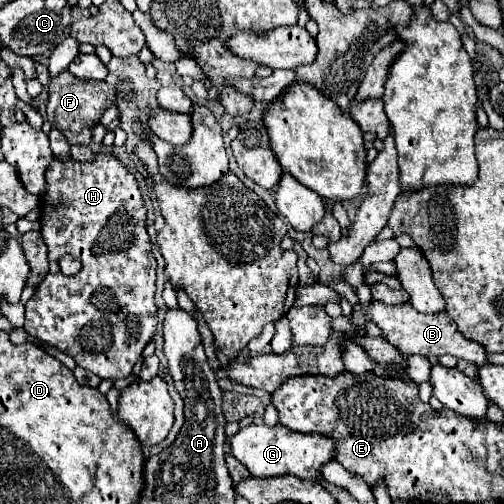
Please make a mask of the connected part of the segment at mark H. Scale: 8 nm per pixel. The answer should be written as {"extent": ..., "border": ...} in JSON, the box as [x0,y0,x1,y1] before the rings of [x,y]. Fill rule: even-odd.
{"extent":[25,154,157,380],"border":[[[95,154],[95,160],[93,162],[87,162],[87,164],[81,164],[81,162],[75,162],[75,160],[61,160],[61,158],[55,158],[55,162],[49,166],[47,170],[47,190],[45,194],[41,196],[41,234],[45,238],[45,244],[49,248],[49,274],[43,278],[43,282],[37,286],[35,290],[35,296],[25,304],[25,332],[55,346],[57,350],[69,354],[77,366],[97,374],[99,378],[109,378],[109,380],[115,380],[115,378],[127,378],[131,372],[133,372],[133,366],[135,362],[141,358],[143,354],[143,348],[147,346],[147,342],[153,338],[153,332],[155,332],[155,326],[157,326],[157,306],[155,306],[155,268],[157,268],[157,262],[155,262],[155,256],[151,252],[151,242],[149,242],[149,234],[145,230],[145,208],[143,208],[143,200],[141,200],[141,192],[139,192],[139,186],[137,186],[137,180],[133,174],[127,172],[127,168],[111,154]],[[65,254],[71,254],[75,258],[81,260],[81,270],[75,274],[75,276],[65,276],[61,274],[59,270],[59,260],[61,256]]]}

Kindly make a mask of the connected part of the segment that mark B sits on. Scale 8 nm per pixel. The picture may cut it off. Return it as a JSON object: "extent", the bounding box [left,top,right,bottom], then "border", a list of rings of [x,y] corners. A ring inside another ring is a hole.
{"extent":[345,302,487,366],"border":[[[357,302],[353,306],[353,316],[351,316],[351,324],[353,328],[347,330],[345,334],[349,338],[355,338],[357,332],[361,332],[361,336],[367,336],[367,328],[365,322],[371,320],[373,324],[377,324],[383,332],[383,338],[393,344],[397,350],[401,350],[403,354],[421,354],[421,356],[443,356],[443,354],[453,354],[455,358],[463,358],[467,362],[473,362],[475,366],[483,366],[487,352],[467,340],[459,330],[457,324],[453,320],[449,320],[447,314],[421,314],[417,312],[411,304],[401,304],[401,306],[387,306],[381,302],[371,302],[371,304],[361,304]]]}

